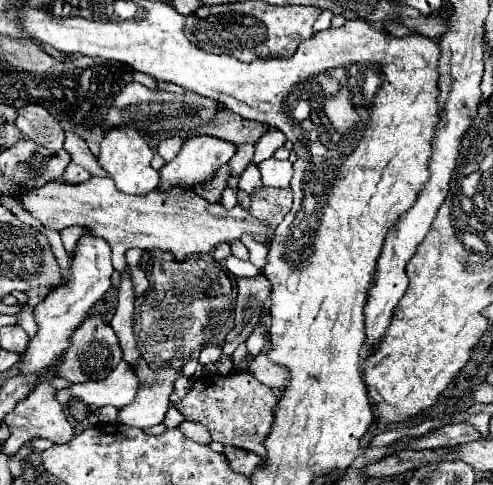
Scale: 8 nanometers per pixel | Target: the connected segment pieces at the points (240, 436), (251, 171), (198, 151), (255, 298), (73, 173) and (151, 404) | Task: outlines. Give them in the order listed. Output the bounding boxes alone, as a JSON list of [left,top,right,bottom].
[[176,371,274,457],[238,163,262,193],[160,135,236,189],[222,273,270,355],[62,163,90,183],[116,357,182,429]]

